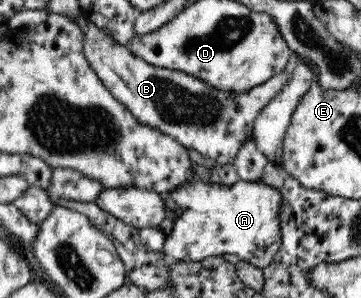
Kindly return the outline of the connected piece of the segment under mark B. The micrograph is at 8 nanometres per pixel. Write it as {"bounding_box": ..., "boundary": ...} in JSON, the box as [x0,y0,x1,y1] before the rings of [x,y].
{"bounding_box":[76,16,303,165],"boundary":[[[84,16],[76,23],[83,30],[86,59],[112,96],[125,104],[142,124],[161,130],[182,146],[193,148],[204,158],[216,160],[218,165],[233,164],[240,148],[250,140],[259,112],[288,82],[290,70],[303,62],[298,54],[293,53],[286,70],[272,76],[268,82],[245,93],[224,93],[184,72],[155,68],[135,58],[128,47],[117,43],[106,30],[98,28]]]}

